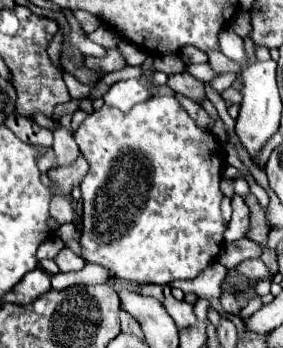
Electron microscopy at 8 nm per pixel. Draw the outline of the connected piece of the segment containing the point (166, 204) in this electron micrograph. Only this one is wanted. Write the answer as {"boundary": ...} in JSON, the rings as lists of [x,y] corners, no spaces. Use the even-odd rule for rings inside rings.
{"boundary":[[[149,97],[147,101],[135,105],[129,113],[121,113],[115,107],[103,105],[103,109],[93,111],[91,115],[85,117],[85,121],[81,123],[81,127],[75,133],[75,143],[79,145],[81,155],[89,163],[89,173],[85,175],[85,179],[79,185],[81,203],[83,203],[83,227],[81,227],[79,245],[81,245],[81,257],[85,263],[95,263],[95,265],[105,267],[109,271],[109,277],[117,279],[117,281],[167,285],[175,279],[195,279],[207,265],[217,261],[217,255],[223,247],[223,233],[227,229],[227,221],[221,217],[221,209],[219,209],[221,199],[223,199],[219,183],[221,183],[221,167],[225,163],[225,151],[211,133],[201,131],[193,123],[193,119],[185,113],[185,109],[179,105],[179,101],[175,97]]]}

